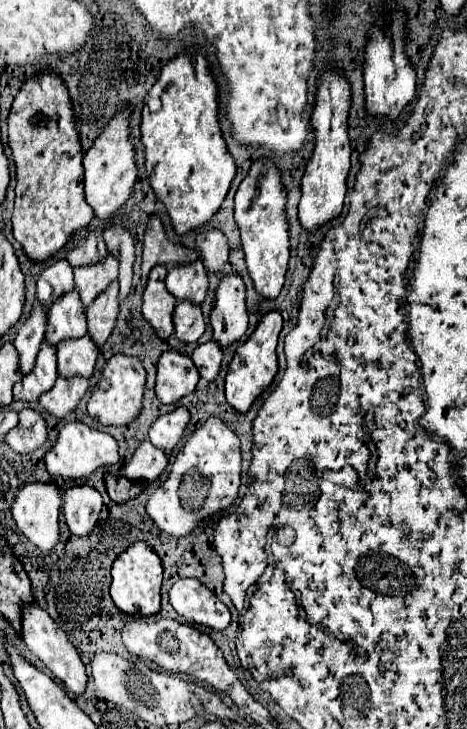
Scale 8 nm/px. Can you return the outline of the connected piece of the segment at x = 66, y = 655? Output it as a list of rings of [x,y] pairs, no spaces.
[[[36,602],[30,604],[22,604],[22,640],[26,642],[26,646],[30,648],[30,652],[34,652],[48,670],[52,670],[52,674],[64,682],[64,686],[74,692],[74,694],[82,694],[86,688],[86,670],[84,664],[76,652],[76,648],[72,646],[72,642],[68,640],[68,636],[64,634],[64,630],[50,618],[48,612],[44,612],[40,606],[36,606]]]

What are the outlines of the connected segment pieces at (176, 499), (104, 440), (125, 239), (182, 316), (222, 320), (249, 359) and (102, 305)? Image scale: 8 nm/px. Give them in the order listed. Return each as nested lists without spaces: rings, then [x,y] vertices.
[[[210,416],[192,432],[188,442],[176,454],[168,478],[148,498],[146,512],[156,526],[172,536],[186,536],[200,520],[212,512],[228,508],[240,488],[240,440],[222,422],[220,416]]]
[[[78,420],[64,424],[62,430],[58,432],[56,444],[44,454],[46,470],[52,476],[64,476],[64,478],[82,478],[82,476],[92,474],[100,466],[114,466],[114,464],[118,464],[118,460],[120,460],[120,456],[118,456],[116,440],[110,434],[90,428]]]
[[[114,222],[112,226],[108,226],[104,230],[104,240],[106,240],[108,250],[120,260],[118,282],[120,282],[120,300],[124,300],[130,292],[130,286],[132,286],[132,266],[136,260],[134,238],[124,224]]]
[[[178,302],[174,310],[174,332],[178,340],[192,344],[198,342],[198,338],[204,334],[204,316],[200,306],[188,304],[188,302]]]
[[[224,274],[216,288],[214,306],[210,312],[214,340],[220,346],[228,346],[244,336],[248,328],[244,298],[246,298],[246,286],[240,274]]]
[[[272,310],[258,322],[258,326],[250,334],[250,338],[236,348],[236,354],[234,354],[232,362],[228,364],[228,374],[226,374],[226,400],[236,412],[240,412],[240,414],[248,412],[252,402],[272,384],[272,380],[278,372],[276,342],[278,342],[280,330],[282,330],[282,316],[278,310]]]
[[[116,280],[86,308],[88,316],[88,334],[98,346],[112,334],[118,318],[118,284]]]

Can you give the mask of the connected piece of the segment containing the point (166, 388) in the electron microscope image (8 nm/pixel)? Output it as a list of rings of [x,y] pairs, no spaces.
[[[168,350],[158,360],[158,376],[156,376],[156,394],[162,404],[176,404],[182,396],[194,392],[200,374],[192,364],[190,356]]]

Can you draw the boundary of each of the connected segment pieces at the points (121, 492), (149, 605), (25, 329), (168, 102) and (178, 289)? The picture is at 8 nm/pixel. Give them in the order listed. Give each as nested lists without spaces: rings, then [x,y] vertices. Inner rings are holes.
[[[104,474],[104,482],[106,482],[106,490],[108,490],[108,496],[112,502],[126,502],[132,498],[132,488],[134,488],[134,482],[128,480],[126,476],[120,476],[120,474]]]
[[[130,544],[112,564],[112,586],[110,596],[114,604],[130,616],[154,616],[160,610],[160,584],[162,584],[162,562],[160,556],[146,544]]]
[[[36,302],[30,316],[24,320],[22,328],[18,330],[18,334],[14,338],[14,346],[16,346],[18,354],[20,354],[20,368],[22,368],[24,374],[34,368],[36,354],[38,354],[40,344],[44,340],[46,312],[48,312],[48,308],[44,304],[40,304],[40,302]]]
[[[202,50],[176,54],[162,66],[156,84],[150,88],[148,94],[158,96],[162,100],[162,108],[158,112],[150,112],[148,106],[144,106],[142,110],[142,144],[146,148],[146,172],[156,196],[162,200],[172,218],[176,234],[182,236],[202,226],[218,212],[236,174],[234,158],[230,156],[226,140],[222,138],[218,122],[218,84],[212,76],[206,54]]]
[[[200,258],[186,266],[172,266],[166,276],[166,288],[178,300],[192,300],[196,304],[202,304],[208,292],[208,278],[204,266],[200,264]]]

